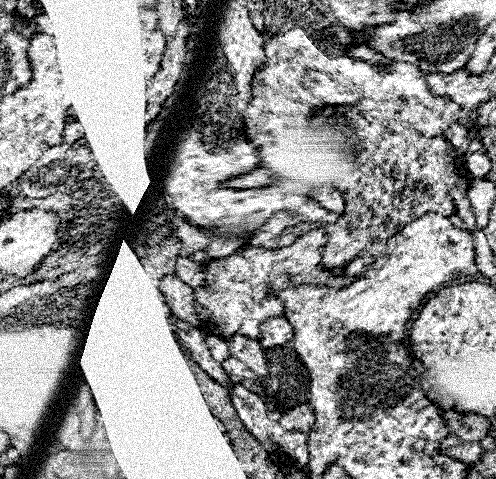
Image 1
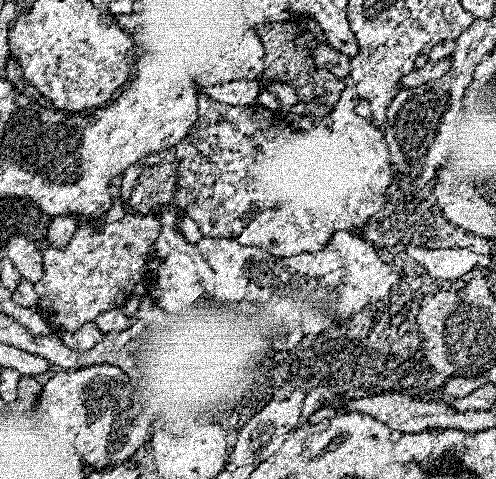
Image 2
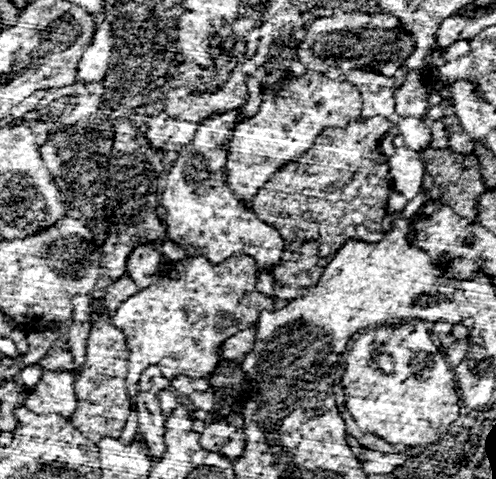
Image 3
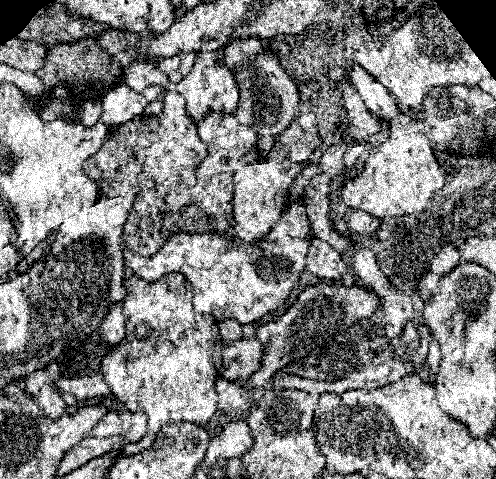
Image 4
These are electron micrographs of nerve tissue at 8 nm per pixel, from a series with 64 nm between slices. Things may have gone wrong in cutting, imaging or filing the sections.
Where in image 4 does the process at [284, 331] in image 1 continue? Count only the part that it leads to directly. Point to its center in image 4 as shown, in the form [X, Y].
[113, 324]

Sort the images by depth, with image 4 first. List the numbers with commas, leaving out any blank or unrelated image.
4, 3, 2, 1

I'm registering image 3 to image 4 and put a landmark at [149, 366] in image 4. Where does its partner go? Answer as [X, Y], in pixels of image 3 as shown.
[189, 336]

